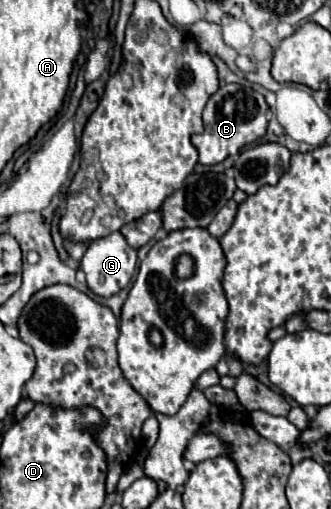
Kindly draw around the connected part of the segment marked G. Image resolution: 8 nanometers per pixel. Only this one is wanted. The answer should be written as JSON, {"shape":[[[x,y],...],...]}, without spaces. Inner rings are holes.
{"shape":[[[120,231],[110,233],[108,237],[100,237],[88,245],[88,249],[80,261],[80,269],[86,273],[86,283],[92,293],[96,293],[100,297],[110,297],[130,283],[130,279],[136,271],[136,249],[128,245],[128,241],[124,239],[124,235]]]}

